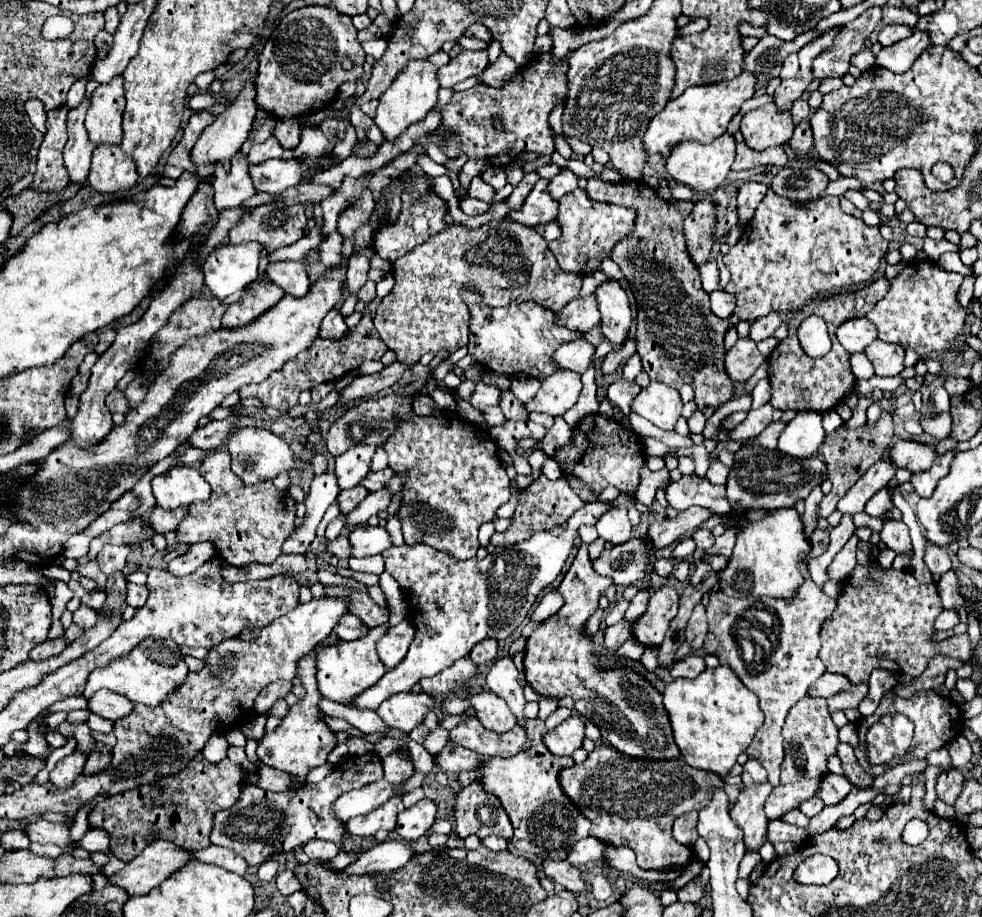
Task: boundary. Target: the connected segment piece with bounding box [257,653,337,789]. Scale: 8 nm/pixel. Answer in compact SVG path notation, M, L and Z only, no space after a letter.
M309 653L307 657L303 657L303 661L299 661L299 675L297 675L303 681L303 687L307 691L305 697L301 697L299 703L289 709L289 715L283 717L283 723L275 731L265 733L265 737L259 741L259 747L257 747L257 757L263 765L285 771L295 779L291 789L303 787L307 773L313 767L319 767L319 765L327 763L329 751L337 745L335 743L335 733L321 721L323 713L317 709L317 703L319 703L321 695L319 695L319 689L317 689L315 671L317 671L315 669L315 653Z

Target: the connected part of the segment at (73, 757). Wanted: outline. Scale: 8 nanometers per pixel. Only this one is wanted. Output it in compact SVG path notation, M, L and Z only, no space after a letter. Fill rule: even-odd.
M75 749L69 757L63 757L55 765L55 769L51 771L51 783L55 787L69 787L71 781L75 781L75 777L81 775L85 761L87 761L87 755Z

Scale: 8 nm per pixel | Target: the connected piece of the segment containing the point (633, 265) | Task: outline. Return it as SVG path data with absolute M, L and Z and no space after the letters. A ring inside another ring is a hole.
M591 177L587 185L587 197L591 201L599 203L613 203L635 209L635 229L631 231L631 237L625 237L615 245L611 251L611 259L621 267L633 295L637 301L637 353L643 361L643 371L651 377L651 381L659 381L667 387L681 387L683 383L689 383L695 389L695 401L699 411L705 413L705 417L711 417L711 413L733 395L733 381L727 377L723 369L725 361L725 349L723 349L723 337L729 329L727 319L719 319L709 309L709 295L701 287L701 275L699 269L691 263L685 247L683 237L683 221L691 213L693 203L691 201L677 201L669 203L657 195L657 191L641 181L619 181L619 183L605 183L601 179Z

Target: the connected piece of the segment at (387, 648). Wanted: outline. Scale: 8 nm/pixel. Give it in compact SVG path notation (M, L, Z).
M405 619L399 625L389 627L387 633L377 641L377 653L387 669L393 669L399 661L403 661L413 637L415 627Z

